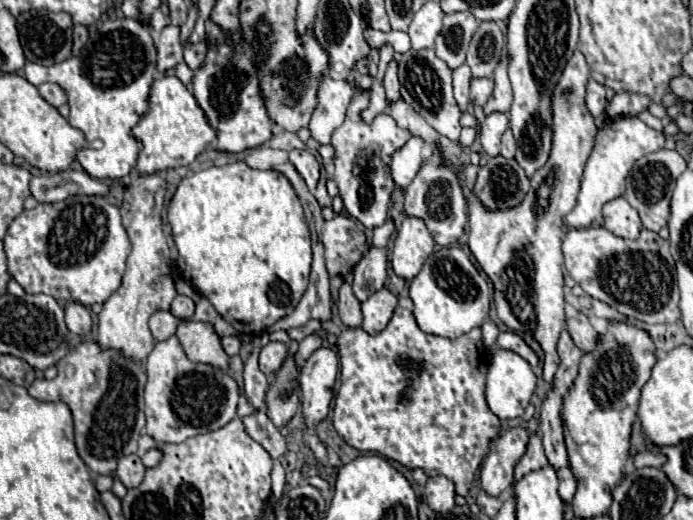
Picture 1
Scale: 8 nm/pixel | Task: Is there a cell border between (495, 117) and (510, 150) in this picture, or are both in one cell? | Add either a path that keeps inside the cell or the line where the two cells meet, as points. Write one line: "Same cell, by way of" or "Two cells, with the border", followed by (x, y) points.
Two cells, with the border (499, 155), (502, 136), (504, 135), (504, 132), (506, 132), (506, 130), (509, 129)

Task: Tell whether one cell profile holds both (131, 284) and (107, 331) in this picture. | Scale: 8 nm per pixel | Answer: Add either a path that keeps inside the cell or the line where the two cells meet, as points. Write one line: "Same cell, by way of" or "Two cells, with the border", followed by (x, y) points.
Same cell, by way of (112, 332)

